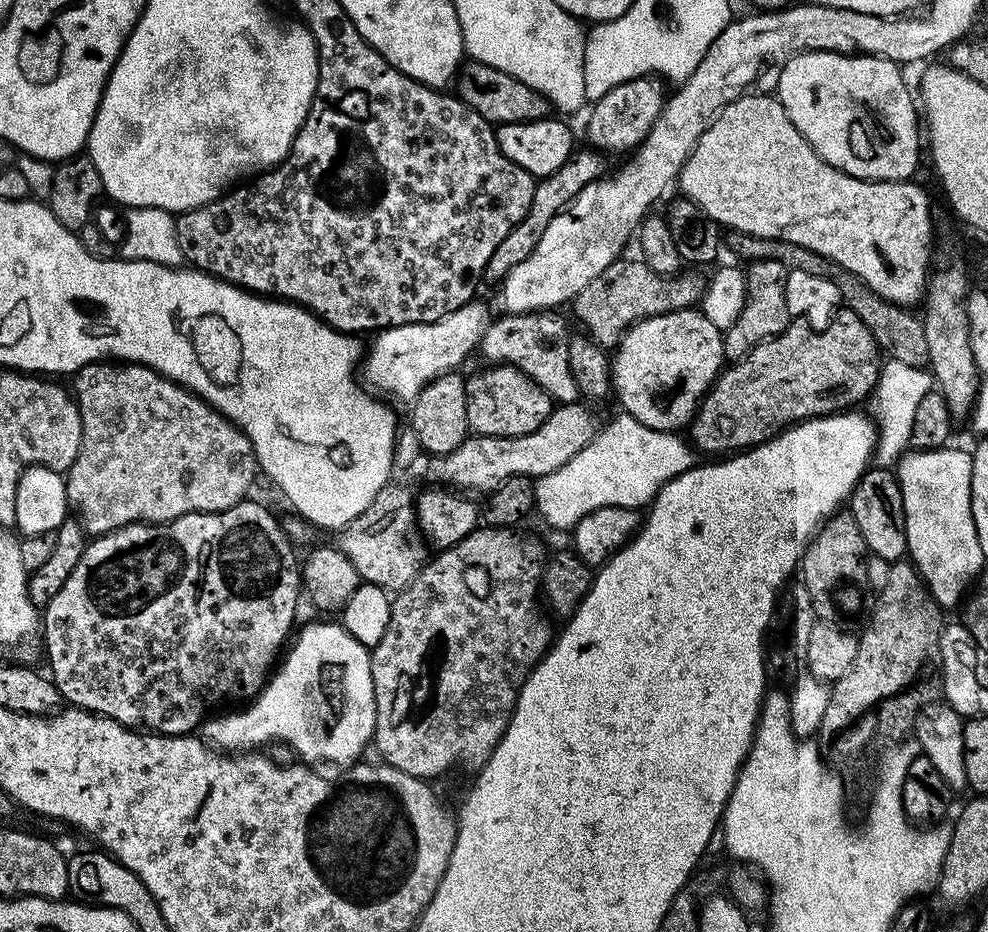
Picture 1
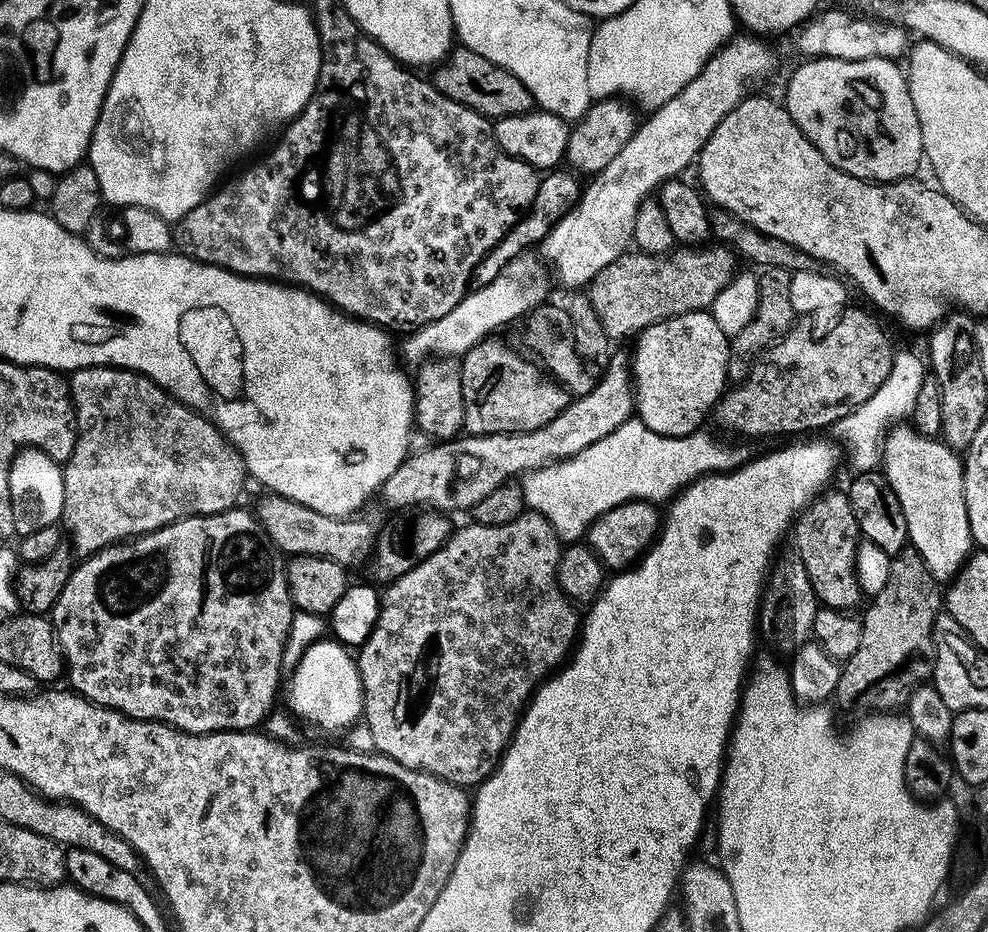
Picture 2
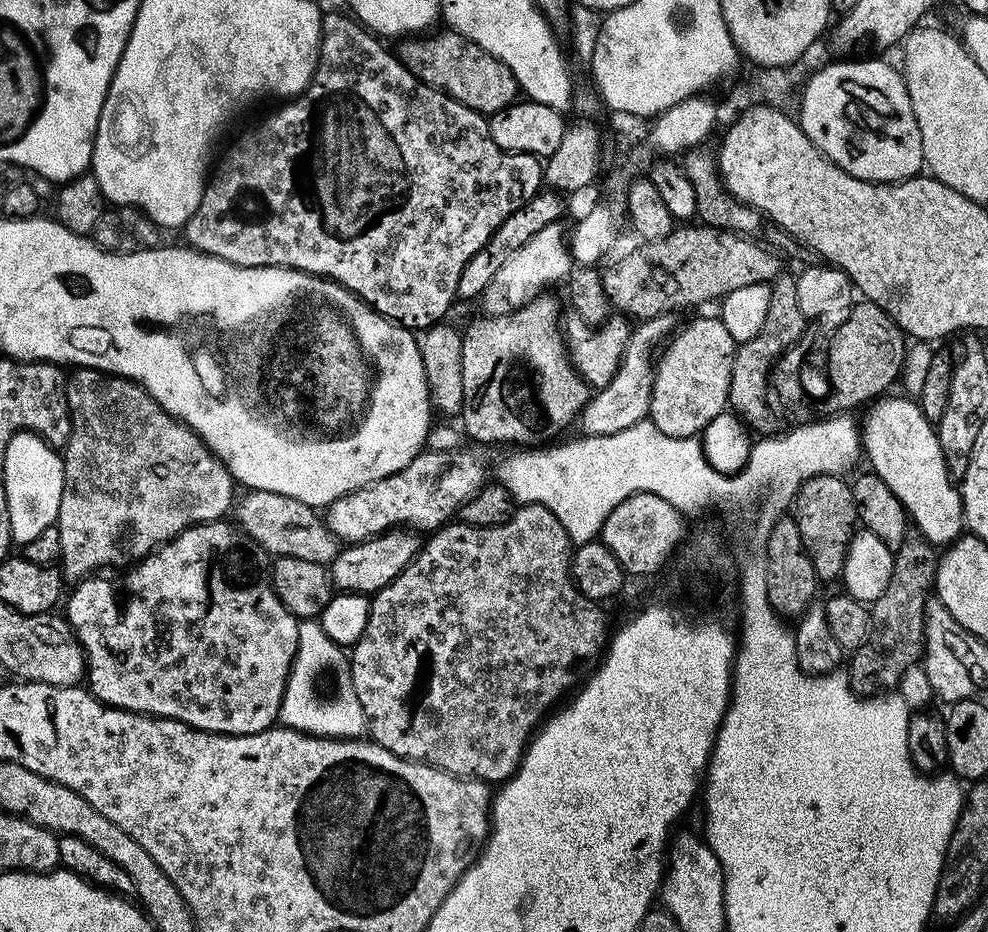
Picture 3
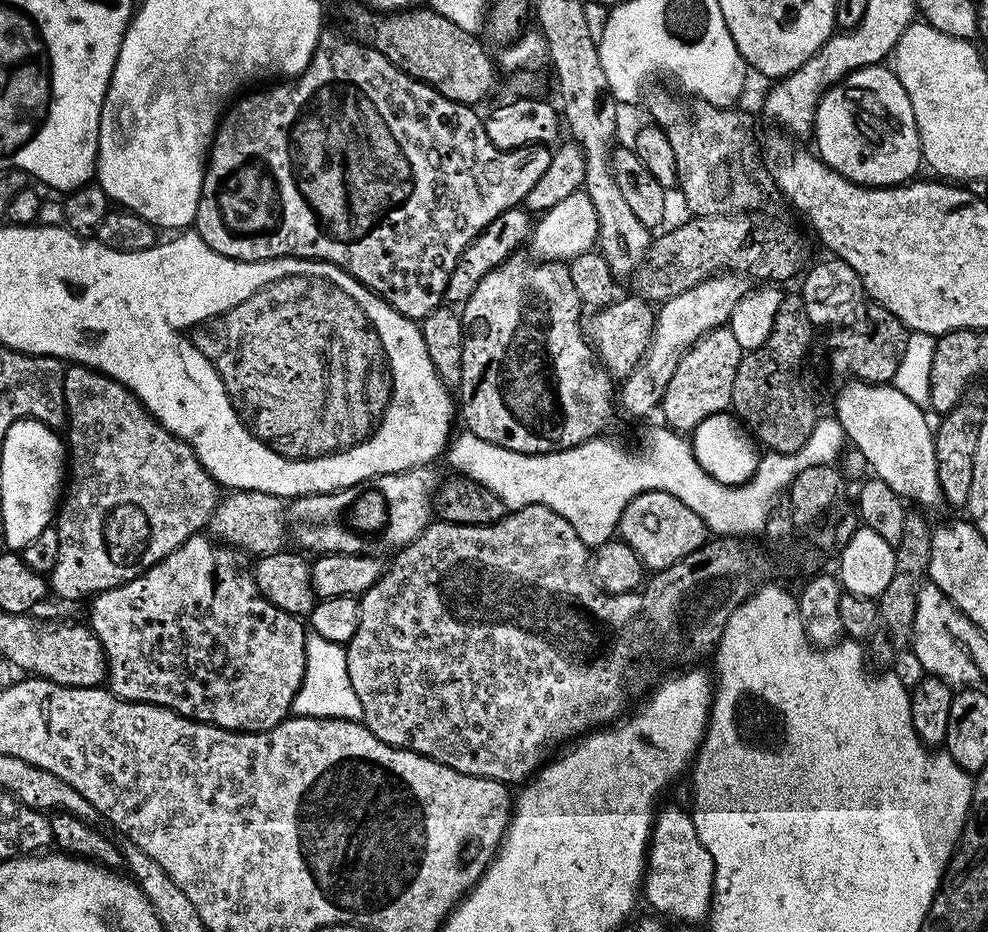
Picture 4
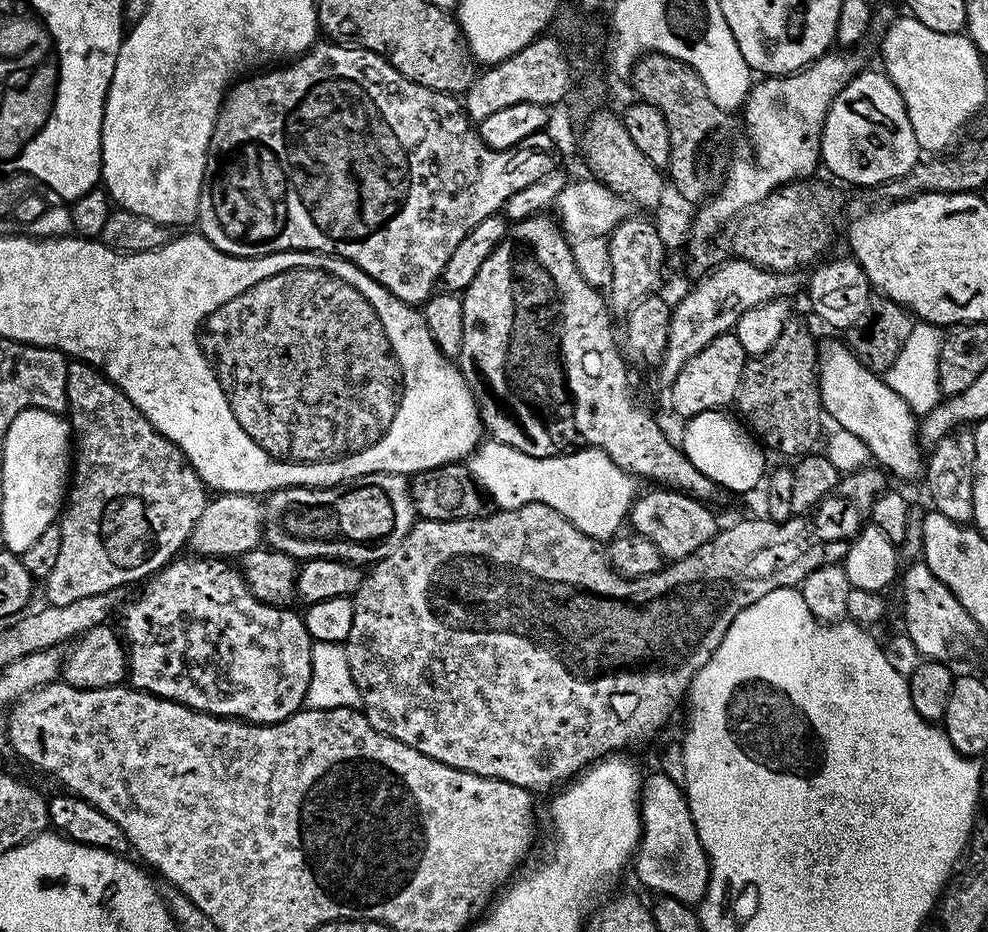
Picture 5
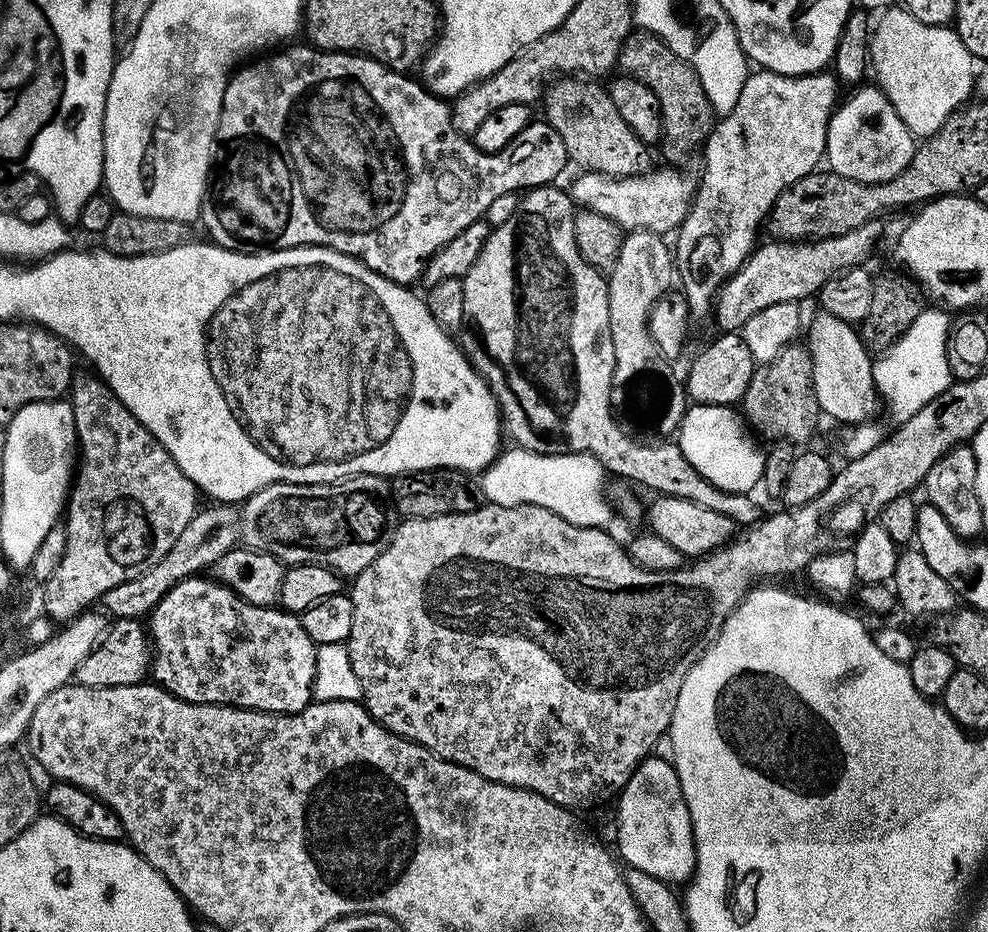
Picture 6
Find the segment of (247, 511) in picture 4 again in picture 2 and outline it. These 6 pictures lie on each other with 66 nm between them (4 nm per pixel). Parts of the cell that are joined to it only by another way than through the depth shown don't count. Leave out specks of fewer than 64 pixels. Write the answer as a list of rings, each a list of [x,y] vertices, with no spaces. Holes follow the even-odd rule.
[[[264,494],[260,505],[254,508],[254,515],[264,528],[264,533],[289,557],[321,556],[351,566],[359,560],[367,561],[378,539],[378,528],[368,520],[318,514],[318,510],[310,510],[310,506],[302,506],[302,502],[275,494]]]

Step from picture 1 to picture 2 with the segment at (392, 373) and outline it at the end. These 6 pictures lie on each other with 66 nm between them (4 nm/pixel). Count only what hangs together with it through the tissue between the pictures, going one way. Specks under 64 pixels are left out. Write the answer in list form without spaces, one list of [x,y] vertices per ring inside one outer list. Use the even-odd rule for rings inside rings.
[[[527,259],[512,260],[504,268],[504,272],[498,278],[494,278],[494,282],[490,282],[481,288],[473,287],[468,295],[462,298],[462,302],[458,302],[458,306],[454,306],[454,310],[450,310],[450,314],[442,314],[442,318],[438,318],[429,324],[422,324],[415,329],[404,340],[404,352],[402,348],[402,356],[408,360],[416,360],[415,362],[423,362],[435,356],[450,356],[453,358],[463,357],[465,352],[469,352],[475,344],[482,340],[489,339],[499,330],[503,324],[519,321],[528,315],[533,308],[540,307],[545,303],[544,284],[540,280],[536,280],[536,272],[532,268],[528,268]]]

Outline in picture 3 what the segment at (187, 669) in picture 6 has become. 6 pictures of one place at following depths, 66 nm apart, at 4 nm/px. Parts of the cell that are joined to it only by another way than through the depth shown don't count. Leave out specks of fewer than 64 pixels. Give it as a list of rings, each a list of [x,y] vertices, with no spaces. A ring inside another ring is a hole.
[[[221,518],[219,520],[211,520],[209,524],[195,524],[186,530],[182,530],[176,535],[175,540],[167,540],[165,544],[161,544],[159,548],[149,552],[143,560],[139,561],[135,566],[129,567],[128,572],[124,576],[124,580],[120,576],[112,576],[107,580],[107,575],[93,574],[77,583],[76,588],[72,593],[69,591],[66,596],[66,604],[68,600],[68,612],[66,611],[66,619],[68,625],[72,627],[72,633],[78,638],[78,642],[84,651],[84,658],[86,661],[86,687],[92,695],[97,696],[104,704],[108,704],[112,708],[124,708],[128,712],[141,712],[144,716],[161,716],[167,720],[177,720],[183,724],[189,724],[192,728],[197,728],[203,732],[220,732],[224,736],[245,736],[246,734],[258,734],[265,732],[266,729],[273,727],[279,721],[280,707],[282,706],[282,698],[286,690],[288,682],[288,675],[292,670],[292,663],[296,657],[298,650],[298,630],[300,629],[300,621],[296,617],[291,616],[286,610],[286,606],[282,606],[282,602],[278,598],[278,594],[272,589],[272,582],[270,579],[270,560],[266,555],[262,546],[258,546],[258,542],[254,542],[254,538],[250,538],[240,529],[235,523],[229,522],[227,519]]]

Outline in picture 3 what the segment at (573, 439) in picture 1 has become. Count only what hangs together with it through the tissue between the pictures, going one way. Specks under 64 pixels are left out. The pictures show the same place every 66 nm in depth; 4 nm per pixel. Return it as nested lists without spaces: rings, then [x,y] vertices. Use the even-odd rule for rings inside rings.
[[[667,312],[649,320],[641,320],[631,329],[628,342],[624,345],[624,357],[614,378],[610,378],[608,385],[599,389],[580,412],[578,428],[581,428],[579,431],[583,435],[618,434],[618,430],[630,430],[630,426],[646,419],[652,397],[654,357],[661,345],[673,335],[674,329],[677,327],[676,319],[677,317],[673,313]],[[460,451],[419,452],[402,470],[338,498],[326,509],[328,528],[337,540],[349,545],[381,536],[389,528],[407,526],[428,534],[449,523],[450,518],[459,513],[460,507],[477,496],[486,484],[483,458],[476,452]]]

